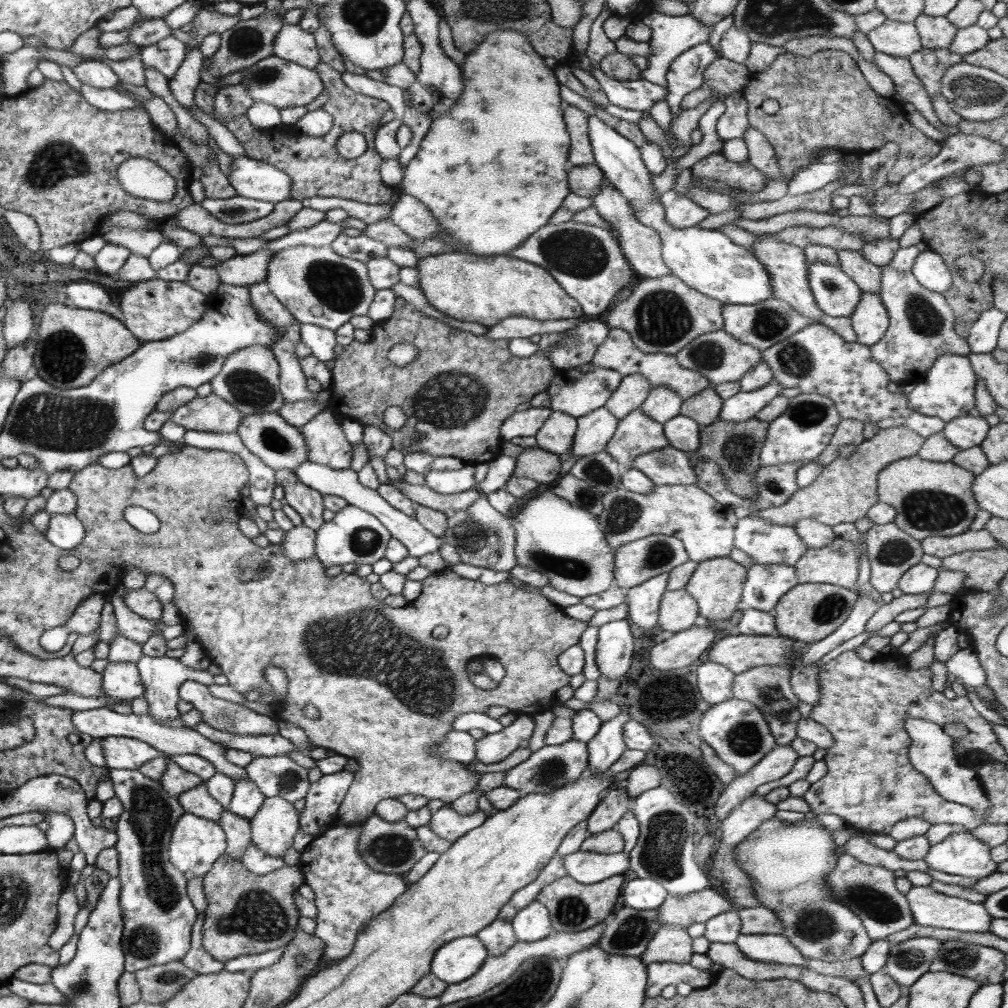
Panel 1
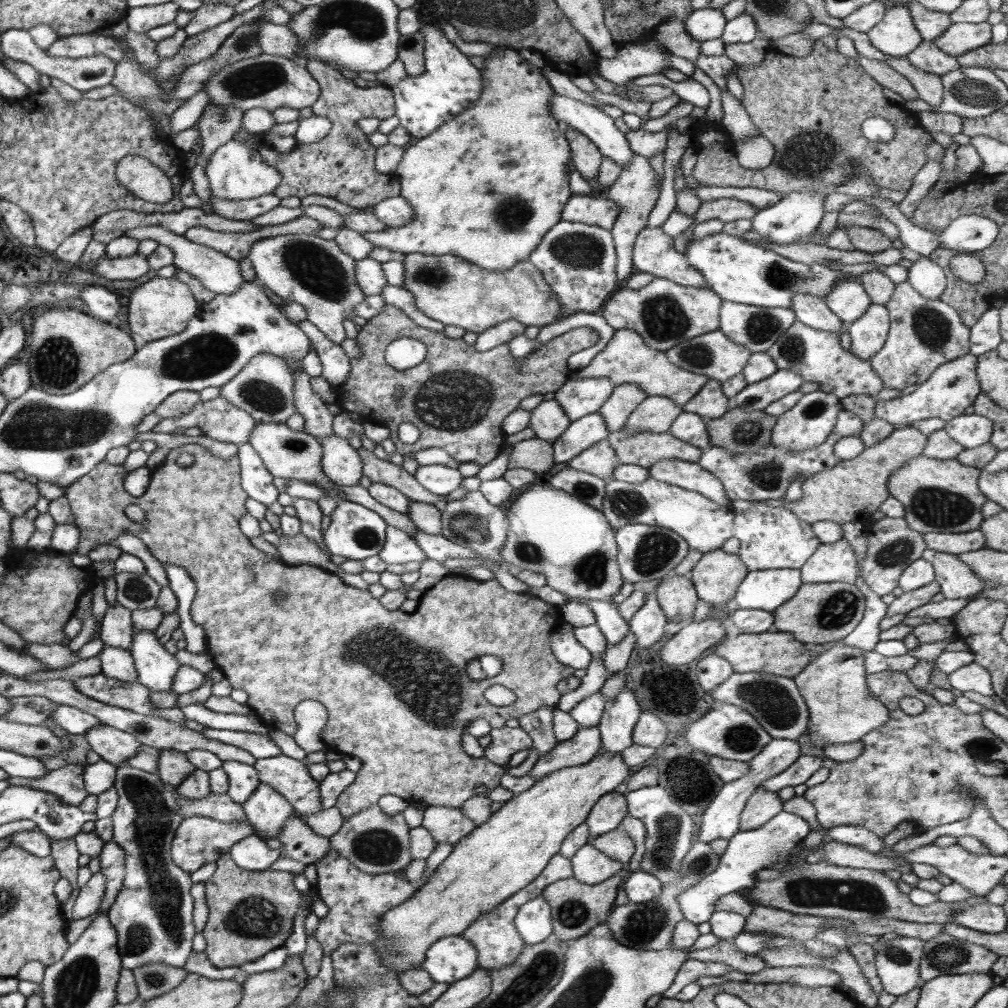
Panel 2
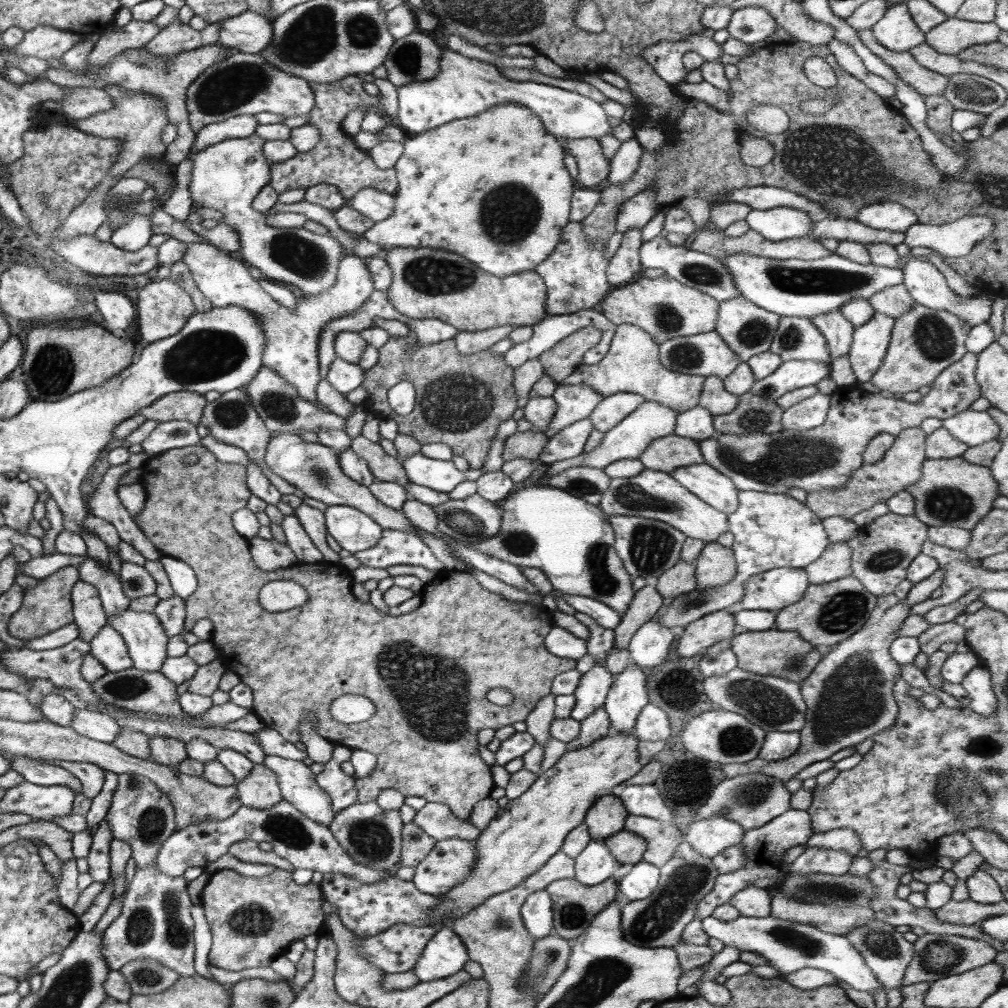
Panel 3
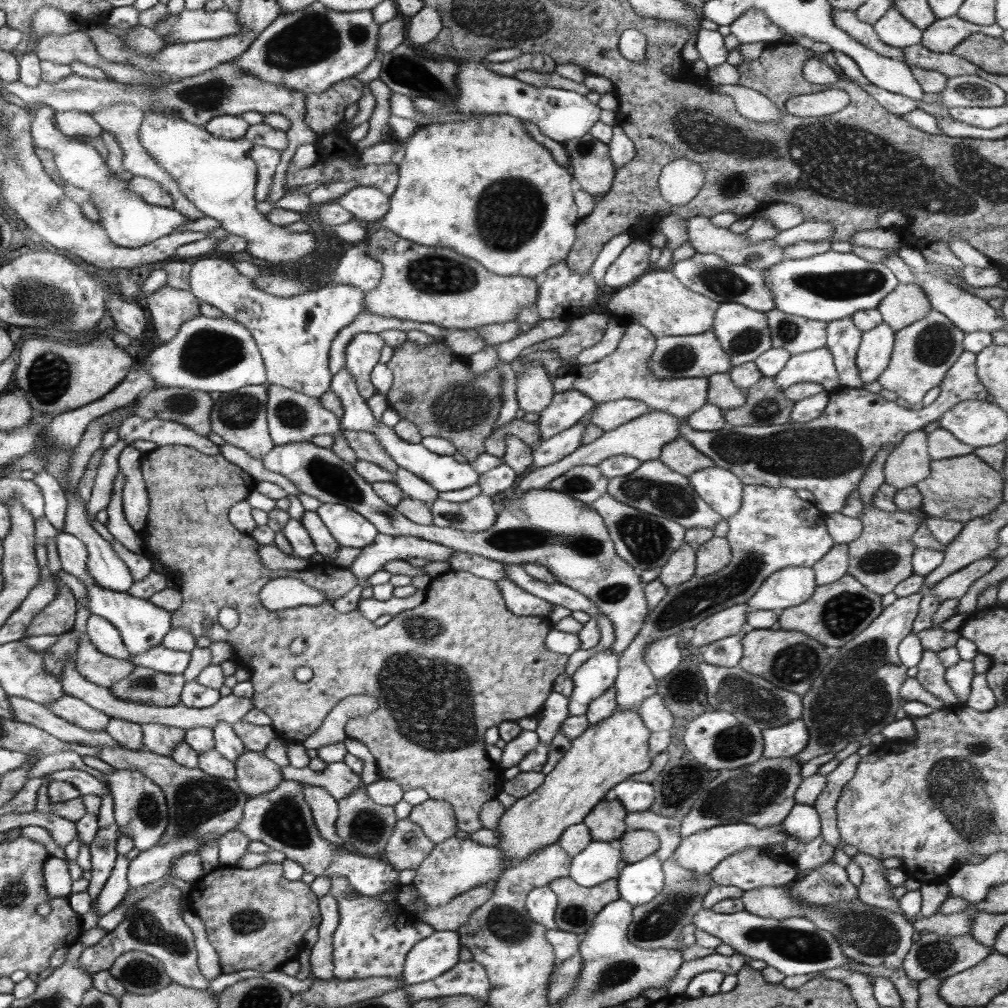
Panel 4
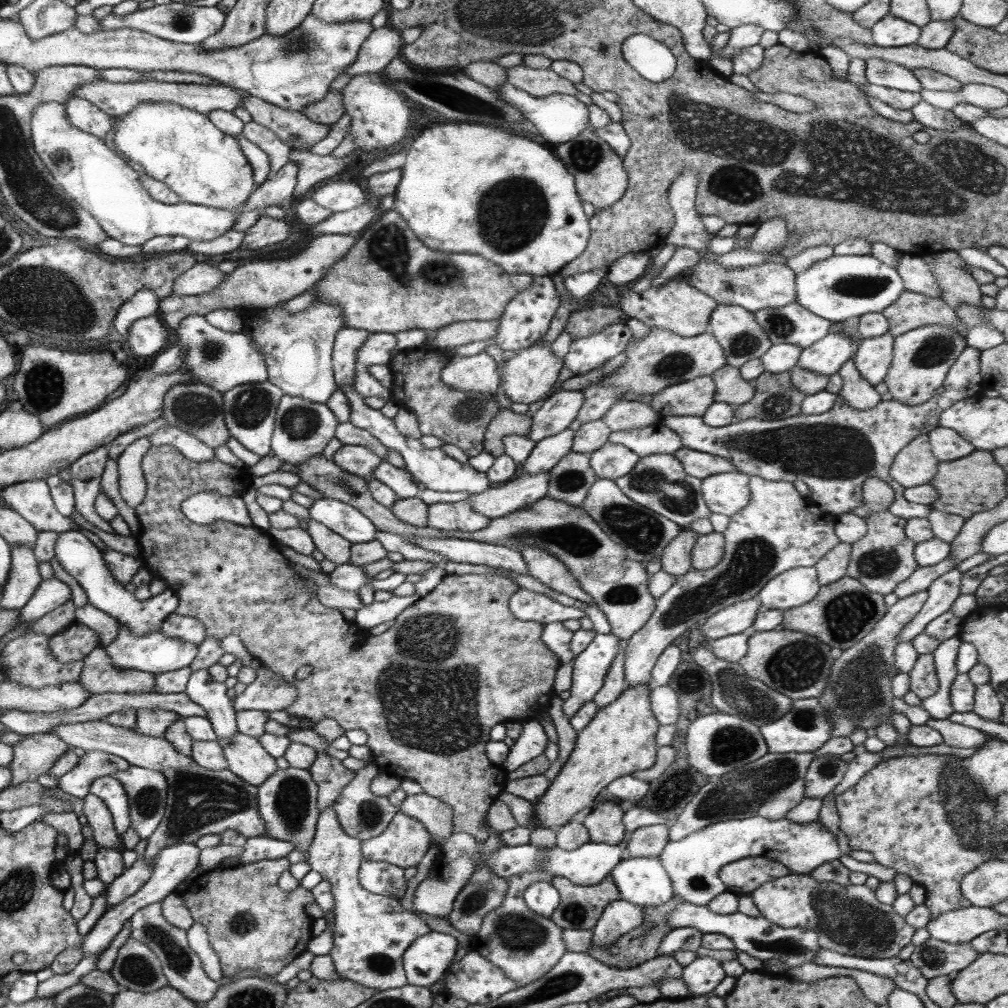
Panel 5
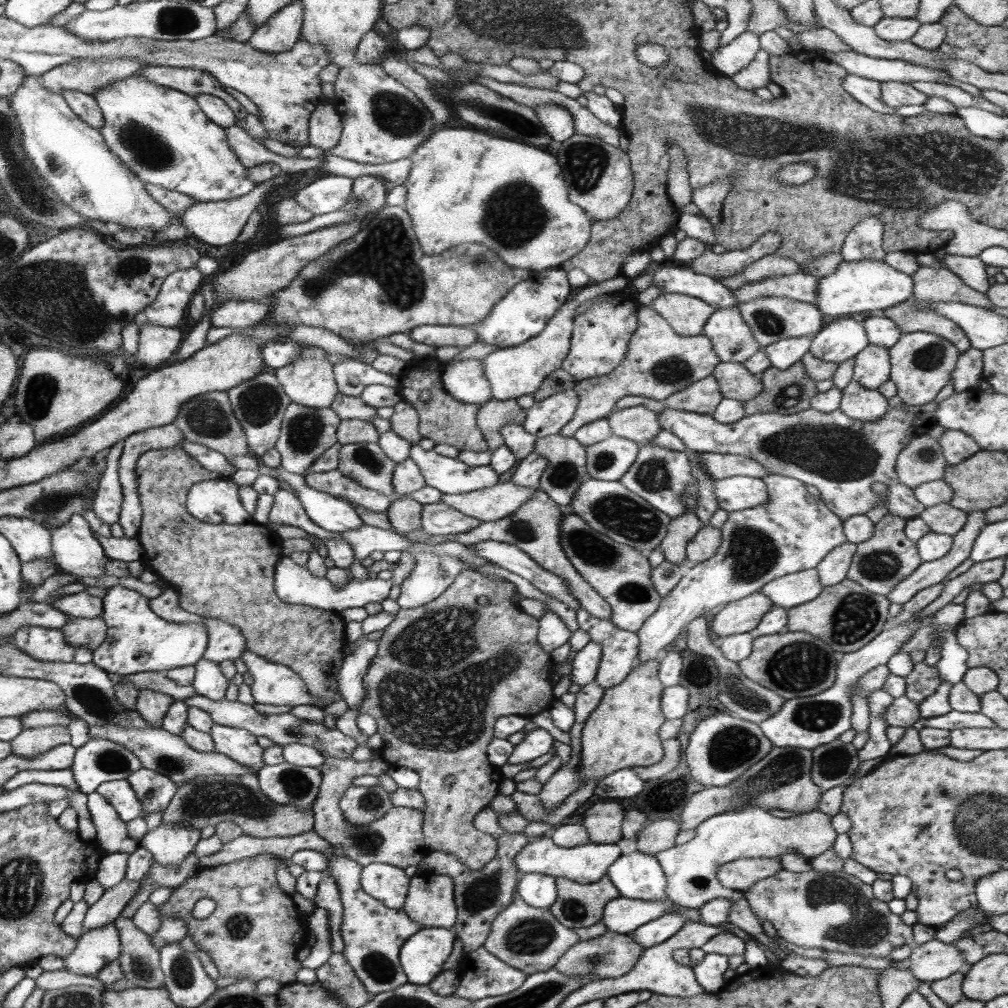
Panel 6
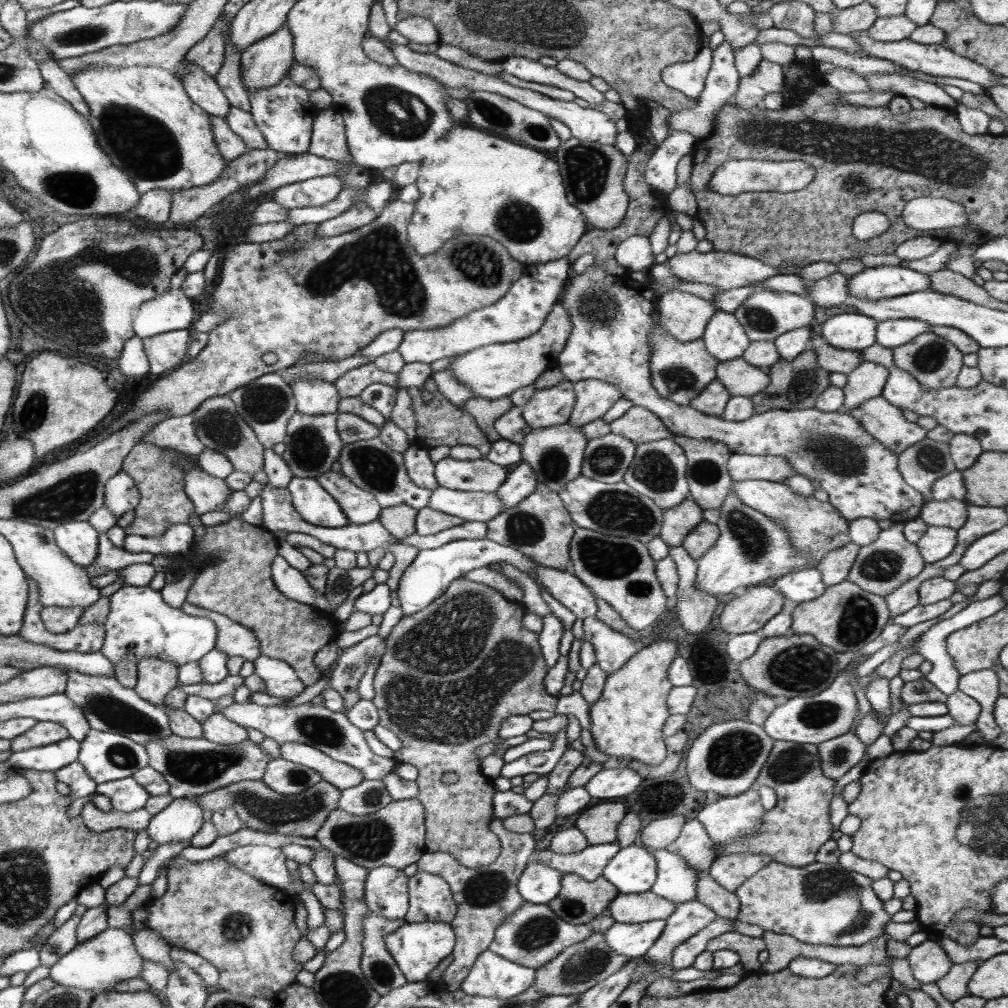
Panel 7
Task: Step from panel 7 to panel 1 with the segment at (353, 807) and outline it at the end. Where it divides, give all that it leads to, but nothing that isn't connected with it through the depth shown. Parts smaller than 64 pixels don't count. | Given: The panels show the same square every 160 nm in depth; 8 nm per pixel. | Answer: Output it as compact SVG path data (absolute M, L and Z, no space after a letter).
M373 813L359 825L358 852L364 862L376 872L395 875L406 874L427 853L418 840L416 829L410 827L404 820L390 823Z

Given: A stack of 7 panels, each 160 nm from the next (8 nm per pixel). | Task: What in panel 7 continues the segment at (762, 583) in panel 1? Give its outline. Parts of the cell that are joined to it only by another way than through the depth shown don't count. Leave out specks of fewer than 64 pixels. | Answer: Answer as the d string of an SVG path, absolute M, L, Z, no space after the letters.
M806 568L784 575L775 580L773 585L785 598L794 602L806 603L817 599L827 587L822 580L821 572L817 568Z

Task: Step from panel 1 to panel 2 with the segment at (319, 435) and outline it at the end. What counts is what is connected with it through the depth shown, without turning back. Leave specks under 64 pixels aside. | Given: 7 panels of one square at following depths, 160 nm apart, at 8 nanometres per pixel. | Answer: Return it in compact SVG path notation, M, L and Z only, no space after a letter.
M333 434L323 438L321 465L326 476L335 484L356 486L360 484L363 474L363 462L348 440Z

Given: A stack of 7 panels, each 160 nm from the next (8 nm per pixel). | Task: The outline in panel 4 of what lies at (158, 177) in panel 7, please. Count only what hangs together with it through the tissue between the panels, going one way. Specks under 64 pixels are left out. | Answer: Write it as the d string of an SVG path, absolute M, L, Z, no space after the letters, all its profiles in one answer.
M151 110L146 111L143 114L143 121L141 122L139 133L138 133L141 145L150 153L150 156L156 160L156 162L164 169L172 178L178 183L182 194L193 202L196 205L196 208L199 208L203 213L204 217L210 217L214 220L220 221L220 226L225 228L228 232L232 234L236 234L236 236L242 236L244 240L247 242L247 247L245 249L248 254L251 254L254 258L260 258L260 260L266 260L266 262L270 262L270 264L296 264L300 258L304 258L304 256L308 256L308 254L312 254L316 248L318 248L318 241L314 238L311 232L291 232L288 229L283 229L283 227L278 226L270 221L269 217L265 215L261 215L256 208L257 200L255 199L255 186L257 183L257 166L252 157L250 156L251 148L253 144L246 140L244 137L240 137L234 140L224 139L220 136L212 136L206 129L205 124L202 126L198 126L197 124L192 124L187 120L184 120L178 115L169 116L169 114L162 114L161 112L152 112Z

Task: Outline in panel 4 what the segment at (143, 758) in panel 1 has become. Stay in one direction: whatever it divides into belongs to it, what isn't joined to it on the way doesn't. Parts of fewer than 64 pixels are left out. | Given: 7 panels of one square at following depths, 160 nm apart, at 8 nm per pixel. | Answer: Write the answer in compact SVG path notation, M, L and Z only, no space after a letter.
M63 694L60 698L44 704L56 716L86 730L105 730L109 716L92 708L82 699Z

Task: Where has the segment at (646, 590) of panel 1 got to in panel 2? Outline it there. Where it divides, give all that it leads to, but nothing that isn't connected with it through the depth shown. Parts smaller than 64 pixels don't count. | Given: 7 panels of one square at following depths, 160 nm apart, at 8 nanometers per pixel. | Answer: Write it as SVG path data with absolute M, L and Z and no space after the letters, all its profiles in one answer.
M657 585L648 587L641 609L627 622L629 630L635 634L638 646L642 648L648 648L658 642L665 635L664 626L669 622L657 601L656 587Z

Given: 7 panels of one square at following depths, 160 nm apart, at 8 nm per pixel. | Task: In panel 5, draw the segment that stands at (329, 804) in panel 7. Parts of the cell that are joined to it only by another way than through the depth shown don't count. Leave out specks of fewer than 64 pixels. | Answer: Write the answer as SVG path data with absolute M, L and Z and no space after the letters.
M196 764L180 770L162 770L168 781L164 819L147 838L144 857L152 866L155 859L166 848L177 842L195 843L205 834L222 834L225 830L235 830L245 837L264 834L266 825L258 813L258 787L246 783L229 769L210 771Z

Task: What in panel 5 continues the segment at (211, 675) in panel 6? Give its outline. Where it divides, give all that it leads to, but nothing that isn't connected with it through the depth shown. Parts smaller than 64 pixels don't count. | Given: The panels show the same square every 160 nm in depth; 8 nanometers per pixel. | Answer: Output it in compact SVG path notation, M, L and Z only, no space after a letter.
M207 668L192 671L185 693L206 712L217 738L230 738L237 733L237 712L226 695L224 682L216 682Z

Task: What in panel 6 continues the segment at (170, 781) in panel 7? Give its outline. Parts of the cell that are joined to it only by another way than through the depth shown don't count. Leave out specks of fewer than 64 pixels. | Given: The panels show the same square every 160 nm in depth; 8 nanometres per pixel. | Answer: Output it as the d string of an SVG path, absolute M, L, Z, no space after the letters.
M103 724L102 726L89 726L89 736L121 744L128 751L132 751L132 754L136 754L143 768L170 778L176 788L180 788L186 782L192 782L198 776L214 776L214 774L246 776L246 774L257 774L252 769L238 764L238 762L230 759L226 754L220 754L216 750L212 751L212 753L198 752L190 748L181 736L172 734L162 728L126 728L115 724Z

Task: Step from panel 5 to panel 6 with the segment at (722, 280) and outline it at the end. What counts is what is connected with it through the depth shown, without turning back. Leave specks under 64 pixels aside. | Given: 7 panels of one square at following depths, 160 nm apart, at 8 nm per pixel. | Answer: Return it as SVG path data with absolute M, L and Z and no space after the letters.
M796 273L790 276L776 276L766 278L756 284L746 284L734 289L738 304L766 297L790 298L816 306L818 298L818 284L820 278L807 273Z

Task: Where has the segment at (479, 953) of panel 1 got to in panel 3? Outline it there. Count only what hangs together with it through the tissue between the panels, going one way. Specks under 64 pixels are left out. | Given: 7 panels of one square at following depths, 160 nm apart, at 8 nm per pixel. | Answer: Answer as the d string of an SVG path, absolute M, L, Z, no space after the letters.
M446 925L430 937L412 972L420 982L430 982L462 971L468 959L462 939Z

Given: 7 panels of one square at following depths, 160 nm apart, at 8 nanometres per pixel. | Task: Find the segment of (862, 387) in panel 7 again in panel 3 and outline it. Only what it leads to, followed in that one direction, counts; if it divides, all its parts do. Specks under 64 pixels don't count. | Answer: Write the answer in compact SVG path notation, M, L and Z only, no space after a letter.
M876 312L872 320L866 322L866 324L862 324L862 326L855 327L854 340L852 346L850 346L850 352L847 354L847 357L849 358L852 370L860 384L868 382L882 364L890 344L894 323L894 318Z

